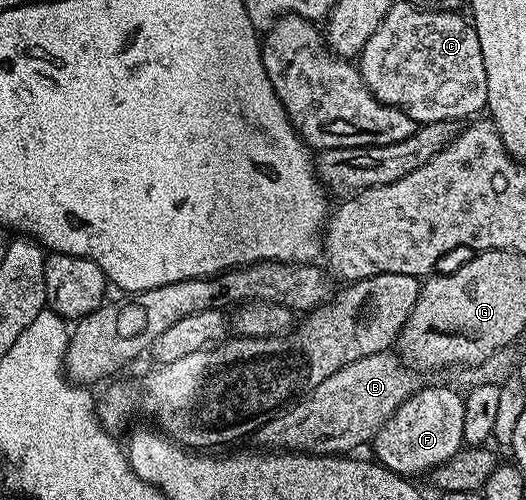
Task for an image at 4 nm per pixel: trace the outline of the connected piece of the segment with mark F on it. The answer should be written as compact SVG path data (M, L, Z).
M445 386L420 387L381 426L373 441L374 459L384 468L404 478L416 478L441 466L464 447L465 398Z

